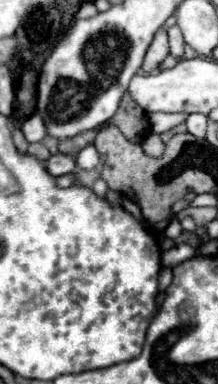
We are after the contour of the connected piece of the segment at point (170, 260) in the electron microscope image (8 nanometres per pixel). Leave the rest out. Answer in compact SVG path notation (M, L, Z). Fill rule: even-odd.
M180 243L180 245L176 245L176 247L168 249L168 251L164 251L164 255L162 255L162 263L164 263L166 267L174 267L176 263L182 263L182 261L190 259L192 255L194 255L194 249L192 249L190 245Z

